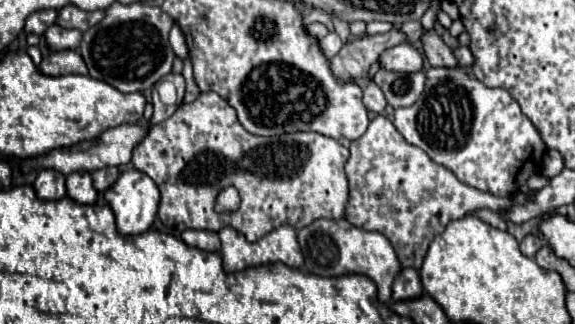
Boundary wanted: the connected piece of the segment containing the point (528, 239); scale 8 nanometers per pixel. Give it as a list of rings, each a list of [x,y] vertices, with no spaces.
[[[529,234],[529,236],[525,236],[525,238],[521,240],[521,252],[523,252],[527,258],[533,258],[541,246],[543,246],[543,240],[541,240],[539,236],[533,236],[533,234]]]

